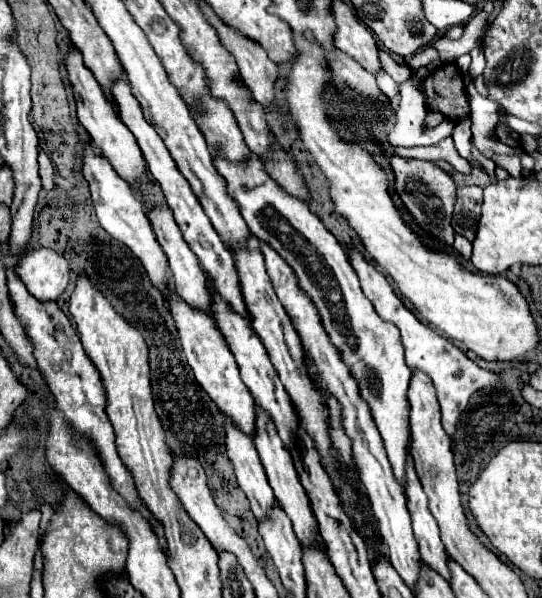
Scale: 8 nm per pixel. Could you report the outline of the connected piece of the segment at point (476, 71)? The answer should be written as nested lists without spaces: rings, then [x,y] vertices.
[[[478,46],[475,47],[471,52],[470,56],[472,59],[472,63],[469,68],[469,74],[472,76],[478,76],[481,75],[484,71],[485,65],[486,65],[486,59],[484,56],[483,49]]]

